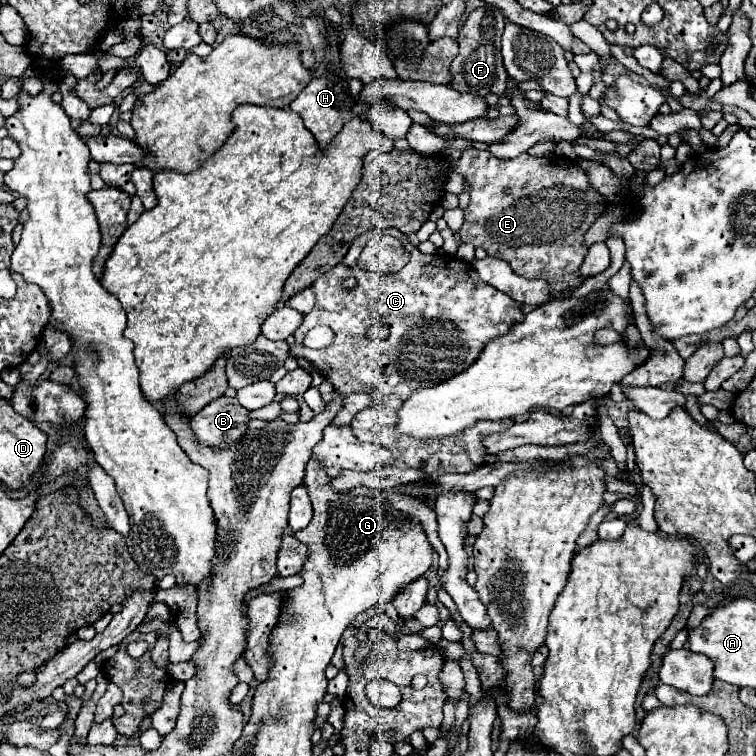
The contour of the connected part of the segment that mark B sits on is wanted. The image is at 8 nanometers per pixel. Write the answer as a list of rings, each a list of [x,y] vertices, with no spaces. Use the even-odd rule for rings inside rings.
[[[220,396],[192,416],[192,430],[202,444],[224,448],[244,436],[248,420],[248,410],[236,398]]]

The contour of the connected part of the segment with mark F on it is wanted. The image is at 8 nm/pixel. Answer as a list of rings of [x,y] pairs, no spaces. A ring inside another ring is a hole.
[[[482,6],[470,12],[464,28],[460,30],[456,42],[460,46],[458,56],[454,58],[450,70],[452,70],[452,86],[456,86],[458,92],[474,92],[478,96],[488,96],[492,92],[502,94],[506,90],[506,80],[508,74],[502,64],[502,54],[500,54],[500,36],[504,30],[504,16],[500,10],[492,6]]]

